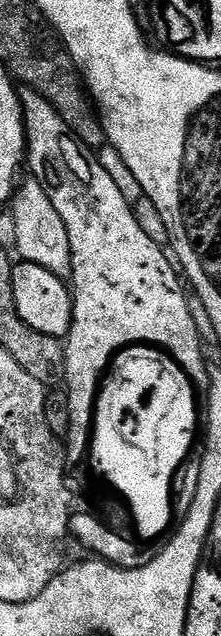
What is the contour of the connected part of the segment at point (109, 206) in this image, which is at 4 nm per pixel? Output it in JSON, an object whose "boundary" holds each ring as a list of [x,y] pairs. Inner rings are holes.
{"boundary":[[[25,87],[19,96],[25,124],[27,169],[33,172],[30,174],[41,184],[43,191],[47,191],[47,199],[51,199],[55,211],[59,211],[59,219],[63,219],[63,227],[67,227],[67,239],[71,239],[73,325],[64,342],[64,380],[69,381],[68,388],[92,391],[103,375],[103,355],[108,355],[111,346],[117,345],[119,339],[145,337],[163,339],[164,345],[203,345],[202,335],[197,334],[197,321],[181,290],[182,278],[178,270],[164,258],[162,246],[151,243],[150,237],[139,227],[133,205],[123,199],[111,175],[103,171],[100,160],[89,158],[90,150],[74,137],[71,127],[42,93]]]}

